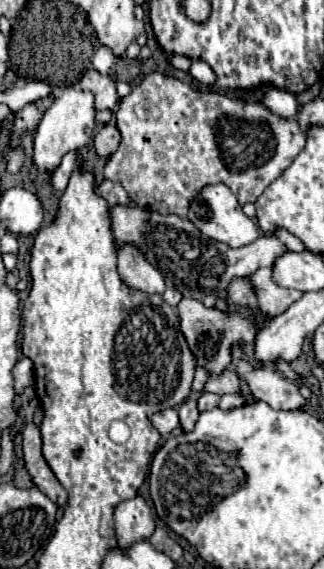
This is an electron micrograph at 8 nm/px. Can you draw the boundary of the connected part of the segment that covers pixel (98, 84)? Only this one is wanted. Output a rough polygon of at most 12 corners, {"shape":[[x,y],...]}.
{"shape":[[94,68],[80,88],[94,92],[98,110],[116,110],[116,78]]}

